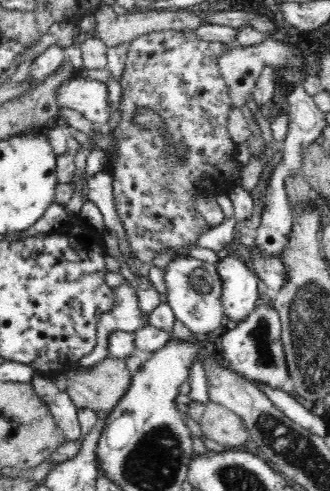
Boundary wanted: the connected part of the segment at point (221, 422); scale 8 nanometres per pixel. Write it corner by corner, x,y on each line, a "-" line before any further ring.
207,402
200,420
200,429
208,443
217,448
234,449
249,440
243,419
226,406

